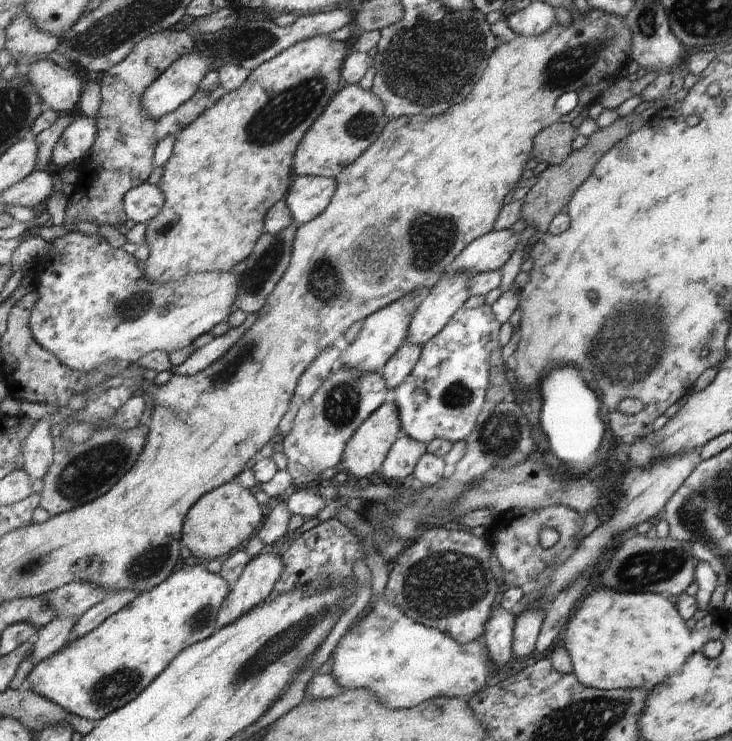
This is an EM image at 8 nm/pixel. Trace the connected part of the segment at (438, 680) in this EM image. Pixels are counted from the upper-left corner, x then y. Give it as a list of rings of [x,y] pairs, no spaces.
[[[347,506],[341,507],[336,516],[349,527],[349,530],[364,544],[366,564],[371,572],[371,598],[370,610],[366,615],[357,621],[355,626],[348,630],[332,654],[331,674],[334,681],[346,689],[367,689],[378,695],[378,699],[390,709],[413,708],[417,704],[439,697],[467,698],[483,689],[485,682],[491,679],[497,672],[497,666],[490,659],[486,645],[482,640],[462,645],[450,634],[444,633],[415,619],[409,618],[400,606],[392,603],[386,597],[386,586],[390,579],[390,572],[387,570],[387,561],[376,550],[374,539],[374,526],[361,516],[357,511],[349,510]]]

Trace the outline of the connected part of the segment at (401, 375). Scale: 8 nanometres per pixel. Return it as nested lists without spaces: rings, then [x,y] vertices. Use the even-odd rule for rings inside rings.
[[[405,343],[385,365],[380,373],[384,376],[390,393],[413,372],[422,355],[423,346]]]

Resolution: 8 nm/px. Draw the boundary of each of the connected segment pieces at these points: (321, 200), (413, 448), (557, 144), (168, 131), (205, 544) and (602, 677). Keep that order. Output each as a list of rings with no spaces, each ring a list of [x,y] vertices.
[[[297,176],[285,200],[297,223],[311,222],[323,214],[336,193],[337,183],[335,177]]]
[[[402,434],[393,444],[380,473],[391,480],[414,476],[419,459],[428,451],[427,444]]]
[[[555,123],[534,138],[532,156],[537,162],[547,163],[547,166],[560,165],[572,153],[573,140],[575,127],[570,123]]]
[[[165,29],[148,36],[135,46],[123,62],[108,70],[100,82],[102,103],[98,122],[98,137],[89,155],[81,162],[80,179],[76,191],[68,198],[65,223],[94,222],[119,228],[127,222],[124,200],[127,192],[147,183],[155,164],[155,148],[167,136],[177,136],[181,129],[195,122],[199,116],[216,104],[208,92],[199,90],[177,110],[155,118],[146,111],[144,96],[147,89],[182,56],[193,52],[197,42],[186,31]]]
[[[234,481],[208,492],[193,505],[184,522],[182,543],[200,561],[221,558],[247,544],[251,537],[257,536],[265,520],[263,508],[255,495]]]
[[[605,586],[590,593],[575,608],[574,615],[568,622],[566,633],[564,635],[564,646],[571,655],[574,664],[574,673],[578,676],[578,679],[585,686],[593,686],[593,688],[603,688],[605,690],[613,690],[613,688],[632,689],[647,686],[647,682],[651,682],[651,684],[663,682],[665,676],[673,674],[673,644],[675,644],[675,666],[681,666],[683,660],[685,660],[685,656],[691,652],[691,636],[689,636],[689,629],[685,628],[685,621],[682,619],[676,608],[673,608],[673,606],[665,600],[665,596],[661,598],[659,594],[655,593],[639,593],[635,591],[625,592],[610,589]]]

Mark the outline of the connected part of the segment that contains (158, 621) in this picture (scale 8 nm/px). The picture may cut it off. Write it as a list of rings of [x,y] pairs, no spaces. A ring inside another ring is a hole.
[[[181,564],[166,581],[153,590],[141,593],[84,637],[76,638],[54,656],[34,665],[25,678],[24,686],[55,701],[70,713],[92,721],[101,721],[134,701],[185,649],[213,636],[219,630],[218,616],[223,603],[230,596],[230,589],[223,576],[212,573],[203,564]]]

